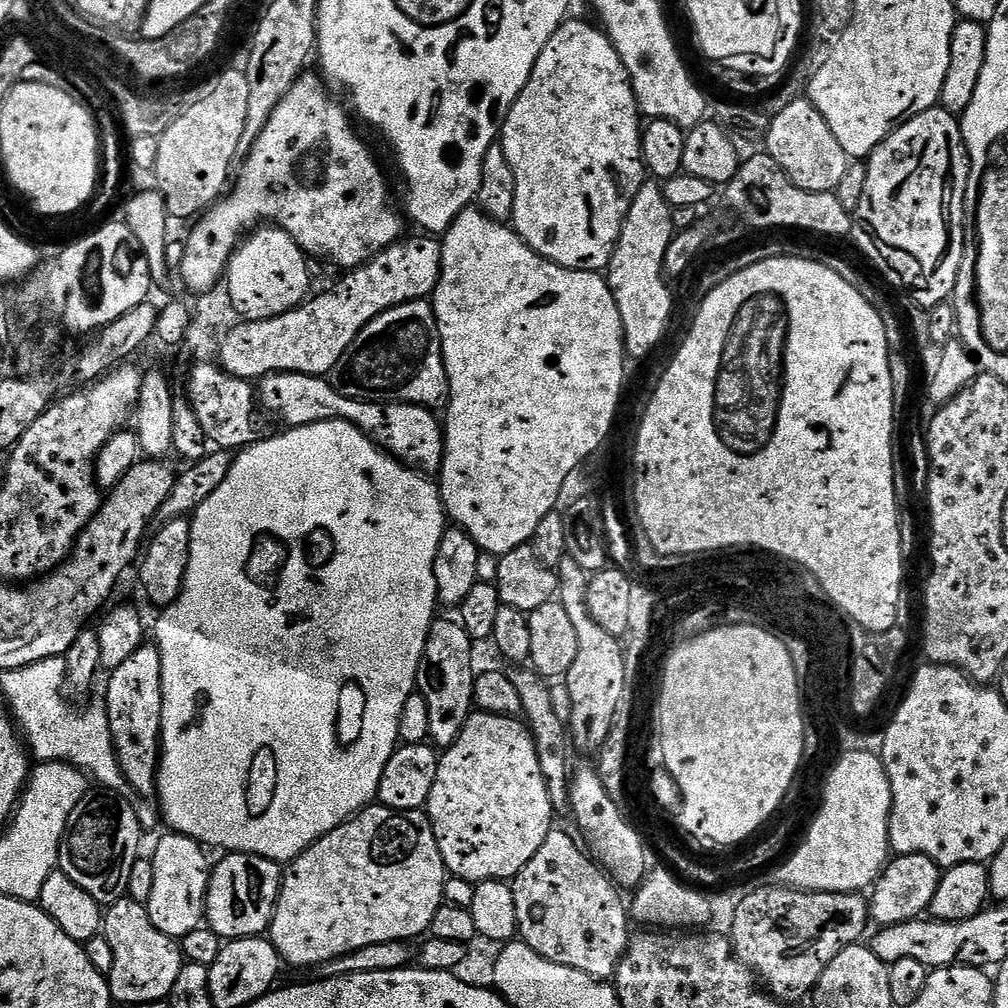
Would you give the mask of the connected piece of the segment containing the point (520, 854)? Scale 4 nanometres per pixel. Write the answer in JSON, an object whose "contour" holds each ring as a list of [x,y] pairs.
{"contour":[[[473,711],[468,721],[465,722],[459,736],[451,741],[449,748],[452,749],[440,756],[440,765],[438,766],[438,774],[434,782],[434,790],[430,794],[426,805],[426,815],[432,821],[432,828],[436,832],[436,841],[444,859],[445,869],[451,875],[453,872],[454,875],[461,876],[464,880],[472,880],[471,882],[482,880],[511,881],[523,870],[526,862],[530,862],[530,858],[534,858],[534,854],[538,854],[542,842],[546,842],[548,833],[553,831],[552,802],[554,802],[554,796],[548,792],[548,784],[543,776],[544,766],[540,759],[540,754],[536,750],[536,741],[531,731],[523,723],[520,725],[520,722],[519,719],[510,716],[495,716],[489,712]]]}

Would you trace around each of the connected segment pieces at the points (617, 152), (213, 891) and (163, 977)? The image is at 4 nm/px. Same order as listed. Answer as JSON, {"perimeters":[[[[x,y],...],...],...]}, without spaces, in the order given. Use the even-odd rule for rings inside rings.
{"perimeters":[[[[565,19],[560,29],[545,46],[543,54],[534,66],[532,77],[526,82],[520,96],[512,104],[512,109],[508,111],[508,117],[505,118],[500,129],[498,143],[504,148],[506,158],[510,162],[510,170],[514,174],[516,189],[514,190],[514,210],[510,224],[516,235],[525,244],[531,246],[538,255],[543,256],[545,260],[551,260],[558,266],[574,268],[578,272],[600,272],[607,269],[611,262],[612,252],[619,241],[620,229],[628,213],[628,207],[646,180],[646,169],[640,154],[642,123],[640,124],[640,116],[636,113],[636,103],[638,103],[636,89],[633,88],[626,66],[620,61],[620,56],[611,40],[599,27],[596,29],[594,25],[587,24],[584,20],[572,19]]],[[[234,852],[225,857],[210,872],[207,927],[212,927],[211,931],[221,938],[263,937],[271,929],[276,901],[280,899],[281,865],[265,856],[251,856],[248,852]]],[[[122,899],[111,905],[102,916],[102,932],[112,948],[112,970],[110,973],[110,987],[112,999],[120,1004],[152,1004],[155,1000],[167,1001],[172,993],[182,967],[180,948],[173,937],[159,932],[154,922],[148,917],[145,905],[137,904],[135,900]]]]}

